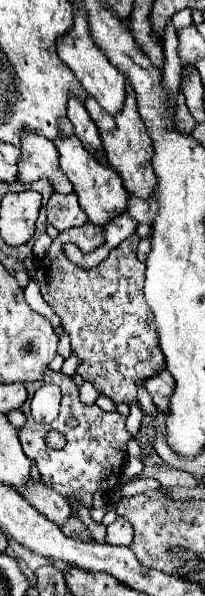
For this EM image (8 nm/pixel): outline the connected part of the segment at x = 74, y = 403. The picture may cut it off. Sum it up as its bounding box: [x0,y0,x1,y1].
[19,371,131,509]

